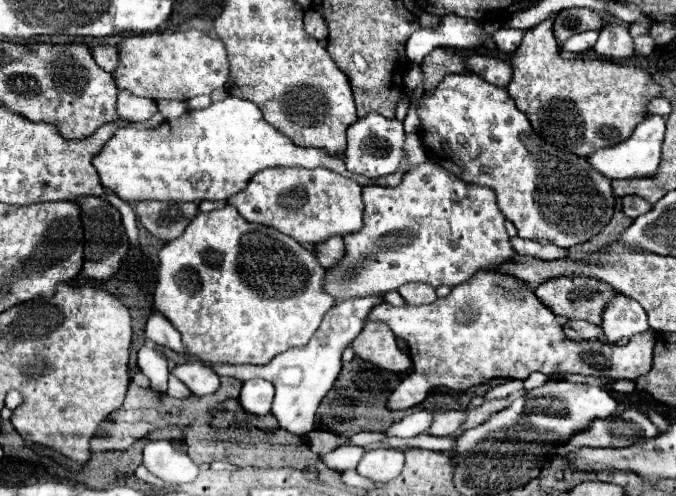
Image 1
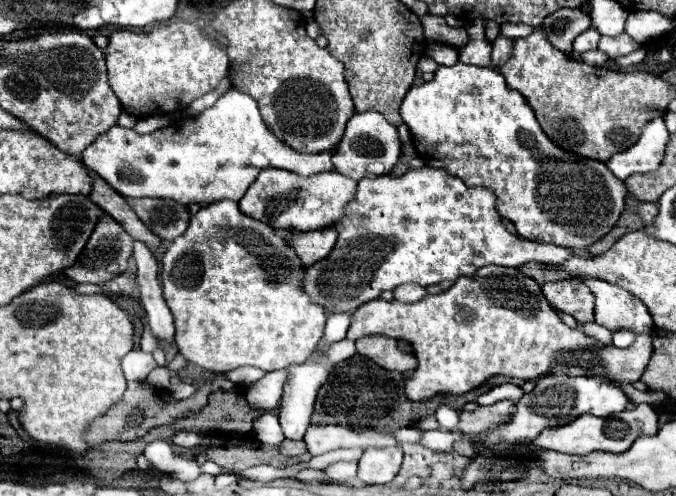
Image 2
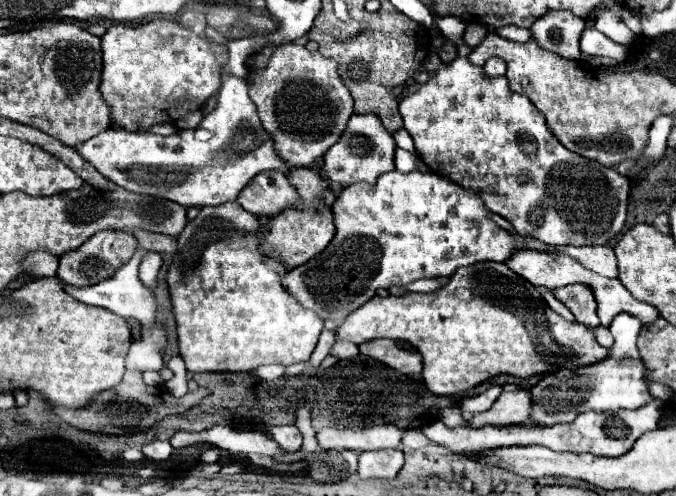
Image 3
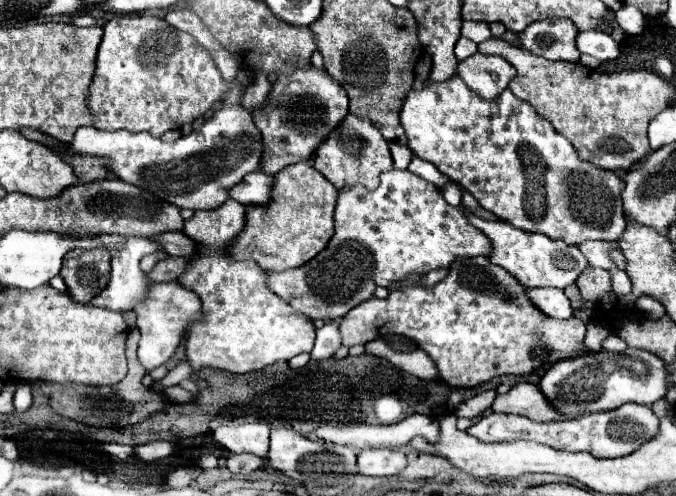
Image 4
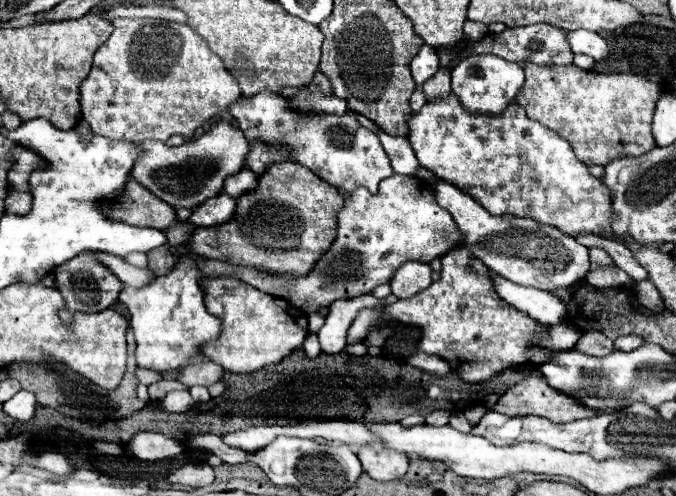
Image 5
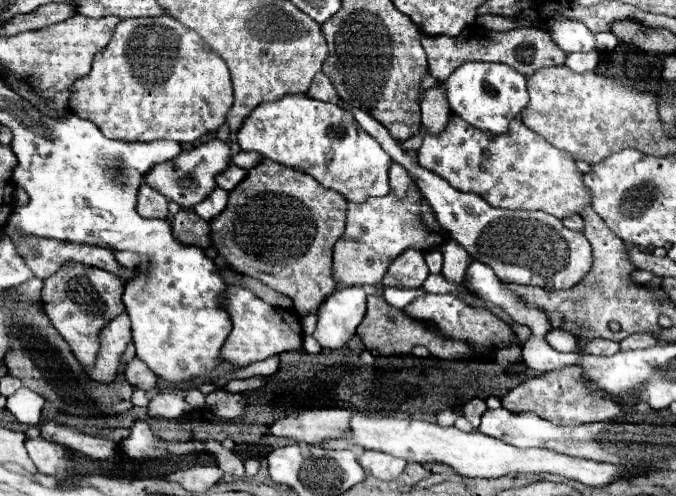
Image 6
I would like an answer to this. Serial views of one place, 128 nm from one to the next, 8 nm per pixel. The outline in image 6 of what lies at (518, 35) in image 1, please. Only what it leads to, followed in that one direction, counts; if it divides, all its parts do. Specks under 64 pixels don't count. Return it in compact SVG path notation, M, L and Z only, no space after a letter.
M468 62L456 68L450 78L444 82L446 98L454 114L462 116L468 124L492 132L502 134L508 130L512 118L520 116L522 108L528 104L526 78L524 74L508 68L508 64L500 62Z

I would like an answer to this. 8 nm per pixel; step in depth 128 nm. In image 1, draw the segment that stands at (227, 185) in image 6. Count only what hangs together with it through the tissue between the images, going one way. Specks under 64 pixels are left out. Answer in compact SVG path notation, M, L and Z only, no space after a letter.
M266 168L248 182L244 192L238 192L228 202L238 208L244 220L272 226L310 250L332 236L358 232L364 214L362 186L328 168Z

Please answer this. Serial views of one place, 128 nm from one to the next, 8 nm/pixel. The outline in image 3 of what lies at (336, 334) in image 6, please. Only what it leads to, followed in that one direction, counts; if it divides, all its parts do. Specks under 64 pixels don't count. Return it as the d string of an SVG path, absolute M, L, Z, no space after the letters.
M324 330L324 332L320 334L320 340L318 340L318 344L316 344L316 350L312 352L312 358L306 362L306 366L312 366L312 368L320 366L320 362L328 356L328 352L330 352L334 340L336 340L334 336L336 336L336 334L330 332L330 330Z

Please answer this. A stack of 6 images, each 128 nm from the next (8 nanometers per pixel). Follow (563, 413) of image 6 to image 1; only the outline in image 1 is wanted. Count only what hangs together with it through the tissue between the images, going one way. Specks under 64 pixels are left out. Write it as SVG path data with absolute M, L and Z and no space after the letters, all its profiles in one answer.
M460 410L436 412L434 420L428 428L428 434L432 434L432 436L454 436L462 422L464 422L464 412L460 412Z

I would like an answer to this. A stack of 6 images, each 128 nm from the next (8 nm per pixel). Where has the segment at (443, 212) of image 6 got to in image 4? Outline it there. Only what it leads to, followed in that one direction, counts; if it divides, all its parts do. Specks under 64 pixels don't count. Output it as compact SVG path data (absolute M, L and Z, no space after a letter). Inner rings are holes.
M390 142L390 152L392 152L392 158L394 158L394 168L398 168L398 170L408 168L408 164L412 160L410 148L400 146L398 142ZM448 182L446 186L442 186L442 194L444 194L444 198L446 198L446 202L448 202L448 204L452 204L452 206L462 206L458 184ZM468 212L468 218L478 230L482 230L492 240L492 254L490 254L492 264L506 268L526 288L536 288L536 286L566 288L574 284L576 278L586 268L586 258L582 256L582 252L576 246L564 244L562 240L550 240L548 236L536 232L524 232L508 222L486 222L474 216L472 212Z

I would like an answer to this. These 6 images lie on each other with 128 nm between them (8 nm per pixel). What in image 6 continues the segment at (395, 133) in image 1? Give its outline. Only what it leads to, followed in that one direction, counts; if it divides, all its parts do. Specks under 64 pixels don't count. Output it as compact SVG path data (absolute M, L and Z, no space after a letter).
M288 94L276 102L262 102L258 104L250 116L244 120L240 130L236 132L238 144L242 150L254 150L264 158L270 158L282 166L290 166L314 176L324 188L332 188L340 192L348 202L364 202L370 196L386 196L390 192L388 184L388 164L392 158L382 150L382 146L364 132L356 122L354 116L336 104L312 100L306 94Z

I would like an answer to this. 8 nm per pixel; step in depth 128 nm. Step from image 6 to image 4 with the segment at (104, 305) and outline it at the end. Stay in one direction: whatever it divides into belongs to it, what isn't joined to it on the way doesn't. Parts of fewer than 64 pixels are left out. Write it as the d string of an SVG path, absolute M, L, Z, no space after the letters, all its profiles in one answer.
M76 248L64 256L60 276L64 278L72 300L88 302L106 286L110 278L110 258L106 248Z

